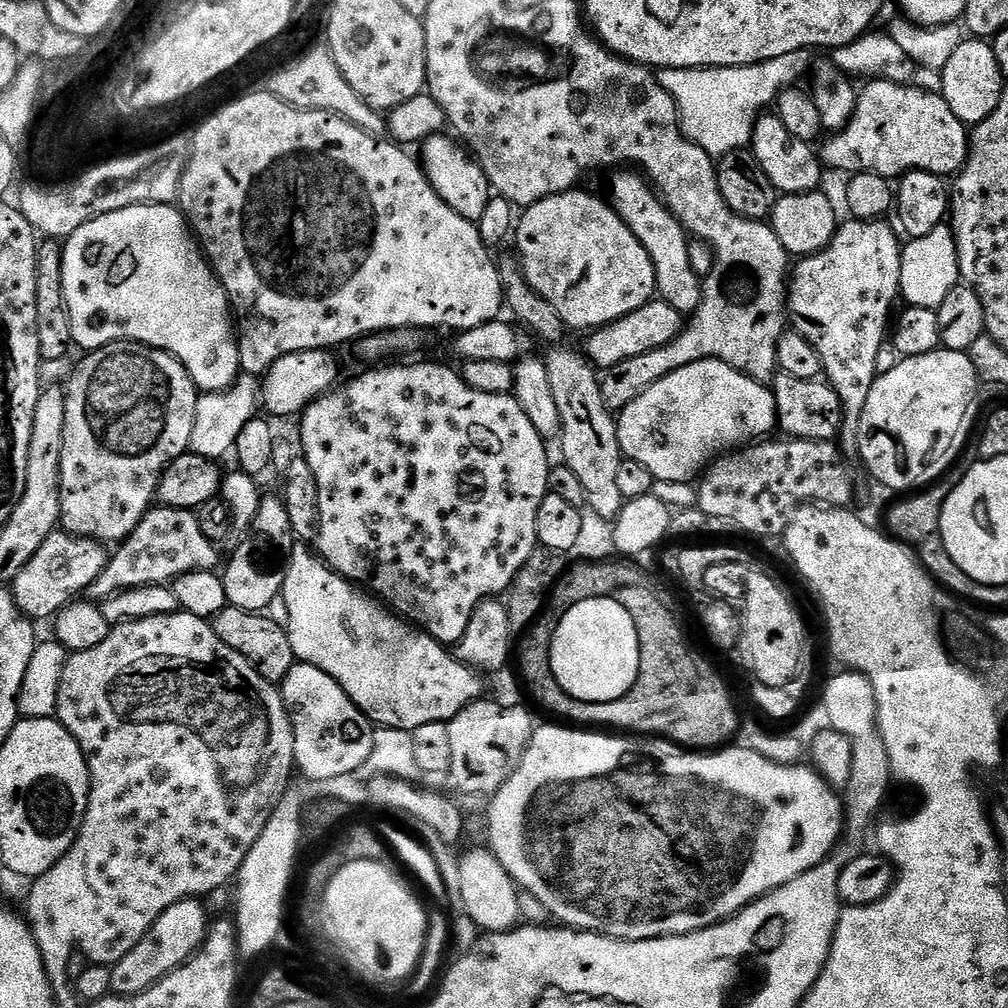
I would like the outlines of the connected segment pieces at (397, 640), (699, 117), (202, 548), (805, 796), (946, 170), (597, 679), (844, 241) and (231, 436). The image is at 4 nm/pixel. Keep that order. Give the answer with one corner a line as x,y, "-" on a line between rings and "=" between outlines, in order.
297,543
288,558
288,569
284,571
282,605
288,611
286,631
297,661
313,664
318,666
318,670
330,674
330,678
339,682
342,690
346,690
346,694
373,725
385,728
411,730
426,726
426,722
447,722
467,704
481,699
481,677
468,665
455,659
445,645
393,614
352,581
333,572
310,548
309,552
306,545
=
803,48
794,50
794,54
782,54
782,58
770,58
766,62
747,64
741,68
661,68
658,79
660,85
674,98
676,109
680,112
680,128
685,136
714,158
719,158
751,145
758,114
763,113
767,109
764,107
767,104
769,107
784,89
793,87
803,76
805,79
813,63
813,49
=
163,506
149,508
147,514
138,522
136,529
117,547
120,549
109,555
108,564
102,570
102,574
98,574
98,578
94,578
94,582
88,588
87,599
99,602
108,600
119,592
134,590
142,586
171,585
172,581
177,580
182,574
213,571
217,567
215,564
220,560
220,552
212,545
211,538
204,533
204,528
196,516
199,515
191,508
166,508
=
552,724
545,728
537,727
533,731
532,740
520,760
520,765
514,770
512,777
497,790
495,796
491,797
486,844
498,858
498,862
502,862
510,878
523,891
538,898
548,909
551,919
563,927
575,928
581,932
597,932
599,936
611,936
613,940
653,940
659,936
685,936
729,920
747,904
754,903
759,896
781,888
786,882
829,859
840,843
846,809
837,789
831,788
811,766
803,763
775,764
762,758
762,754
754,754
743,746
728,746
711,754
671,756
670,753
647,744
652,742
644,738
625,738
620,734
601,734
596,730
577,730
572,726
=
870,80
859,89
856,109
850,122
841,130
833,132
819,145
818,155
825,169
833,168
843,174
873,172
879,176
899,178
907,172
929,172
945,178
955,177
968,161
969,129
950,110
939,91
927,92
924,88
912,88
908,84
895,84
889,80
=
599,596
578,602
559,617
552,633
552,673
576,700
597,706
622,698
640,673
640,643
634,618
626,614
619,599
=
849,219
847,223
837,227
834,238
821,252
803,257
797,263
800,265
791,269
786,316
791,331
802,334
802,338
818,350
818,358
822,358
824,368
844,368
844,364
848,364
848,368
874,368
872,356
881,359
880,343
883,340
885,343
886,329
890,324
888,311
900,296
902,240
897,229
893,225
892,229
884,220
=
239,375
236,381
221,392
205,392
197,395
194,410
194,430
190,430
188,452
193,456
202,456
206,460
219,461
233,451
238,434
246,422
257,419
256,406
261,403
261,381
254,376

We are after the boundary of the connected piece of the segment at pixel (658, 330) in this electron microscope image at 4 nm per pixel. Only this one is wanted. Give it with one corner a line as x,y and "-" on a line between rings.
653,298
638,310
589,331
588,341
582,348
589,361
597,369
603,370
610,366
618,366
618,362
626,362
626,358
638,358
638,354
666,347
671,340
680,336
685,327
685,317
678,310
674,310
674,306
659,298

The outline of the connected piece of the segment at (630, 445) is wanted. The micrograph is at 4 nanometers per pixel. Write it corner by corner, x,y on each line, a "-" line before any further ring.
699,360
682,366
682,370
654,382
650,390
618,413
620,451
627,459
646,466
653,481
695,481
721,454
759,441
777,427
772,390
721,360

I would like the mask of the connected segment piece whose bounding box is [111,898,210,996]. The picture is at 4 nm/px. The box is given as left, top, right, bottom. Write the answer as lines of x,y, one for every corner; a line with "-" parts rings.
196,898
179,900
170,910
163,912
146,930
142,942
126,954
117,964
111,965
112,969
112,992
117,996
137,996
150,986
154,986
162,978
166,978
176,968
187,964
197,952
204,947
204,939
208,936
210,919
208,912
203,908
201,901

